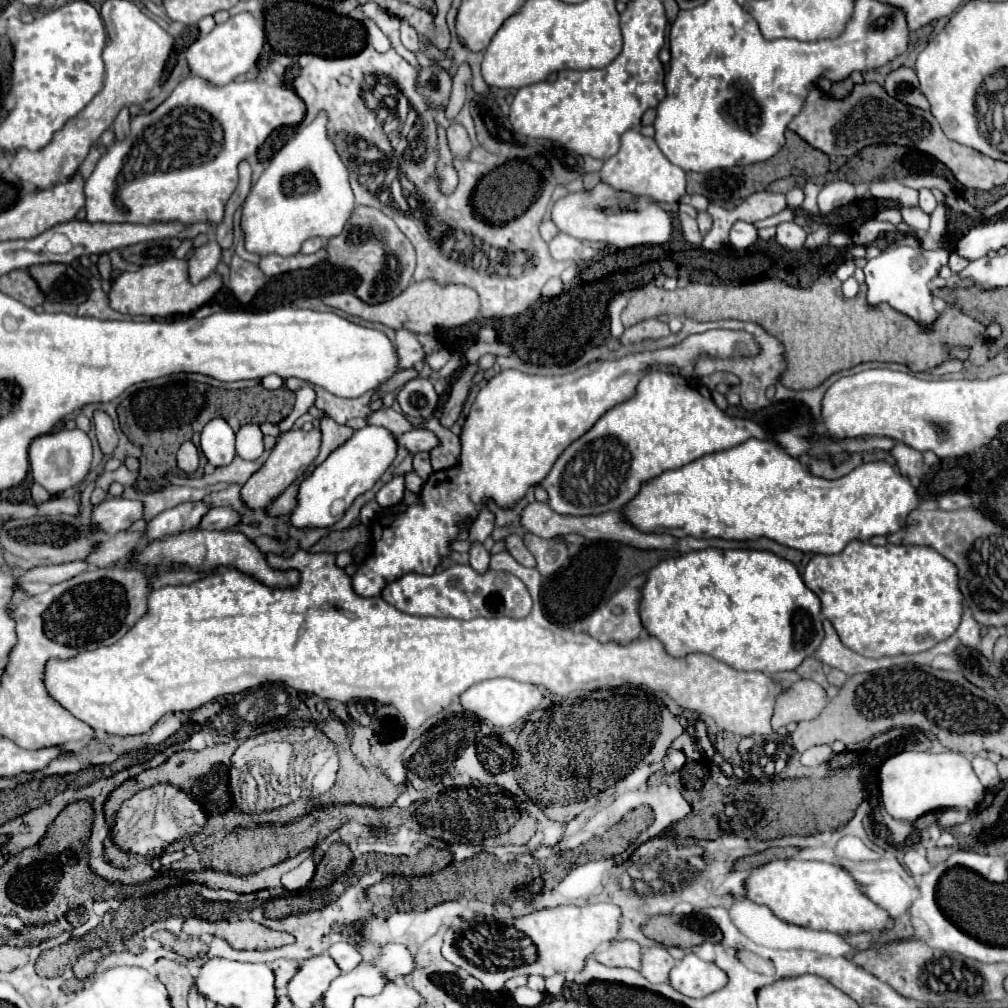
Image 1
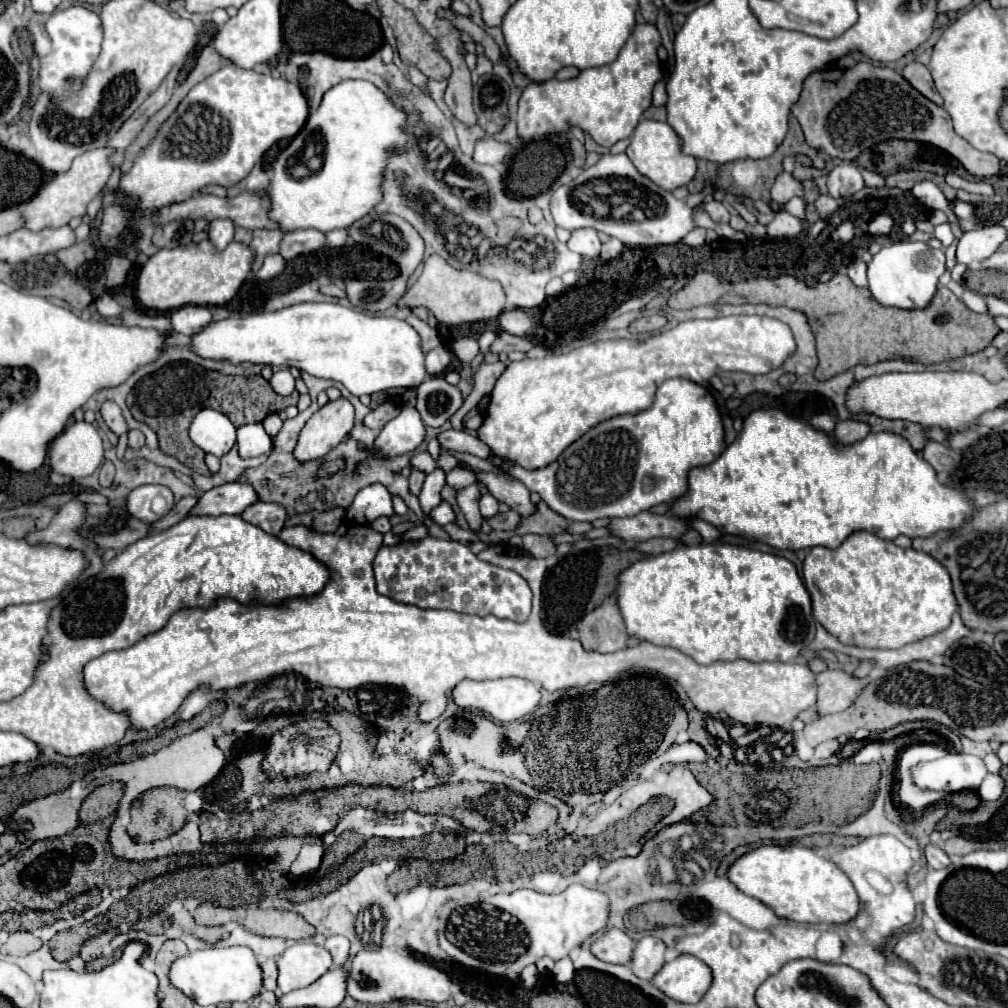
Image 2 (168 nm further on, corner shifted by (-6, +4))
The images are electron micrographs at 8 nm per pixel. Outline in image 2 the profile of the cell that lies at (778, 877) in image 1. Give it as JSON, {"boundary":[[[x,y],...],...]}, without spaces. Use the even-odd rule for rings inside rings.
{"boundary":[[[762,845],[736,859],[728,869],[728,877],[742,893],[796,923],[844,925],[860,911],[860,899],[848,875],[834,861],[808,847]]]}

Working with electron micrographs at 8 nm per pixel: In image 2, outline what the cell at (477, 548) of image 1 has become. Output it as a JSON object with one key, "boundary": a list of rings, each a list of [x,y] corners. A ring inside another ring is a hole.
{"boundary":[[[476,483],[458,491],[458,507],[464,513],[468,525],[474,533],[480,533],[482,521],[484,521],[480,511],[478,511],[478,499],[480,499],[480,491],[478,491]]]}

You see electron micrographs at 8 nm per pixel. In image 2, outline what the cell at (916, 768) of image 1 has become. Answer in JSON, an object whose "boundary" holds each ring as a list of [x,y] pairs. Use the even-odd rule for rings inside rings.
{"boundary":[[[948,753],[946,757],[940,757],[936,761],[914,765],[912,781],[926,791],[978,791],[986,773],[988,771],[980,757],[966,753]]]}

